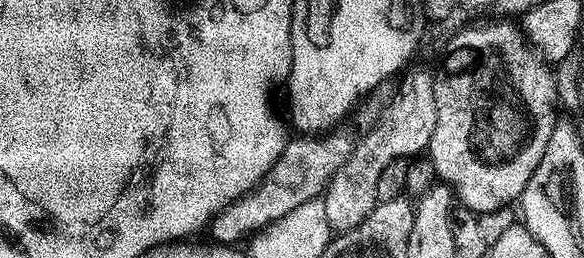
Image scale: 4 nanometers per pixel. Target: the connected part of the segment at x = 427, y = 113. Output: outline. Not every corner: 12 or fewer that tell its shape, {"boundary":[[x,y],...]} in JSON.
{"boundary":[[418,72],[321,199],[335,233],[379,201],[380,170],[430,147],[434,76]]}

